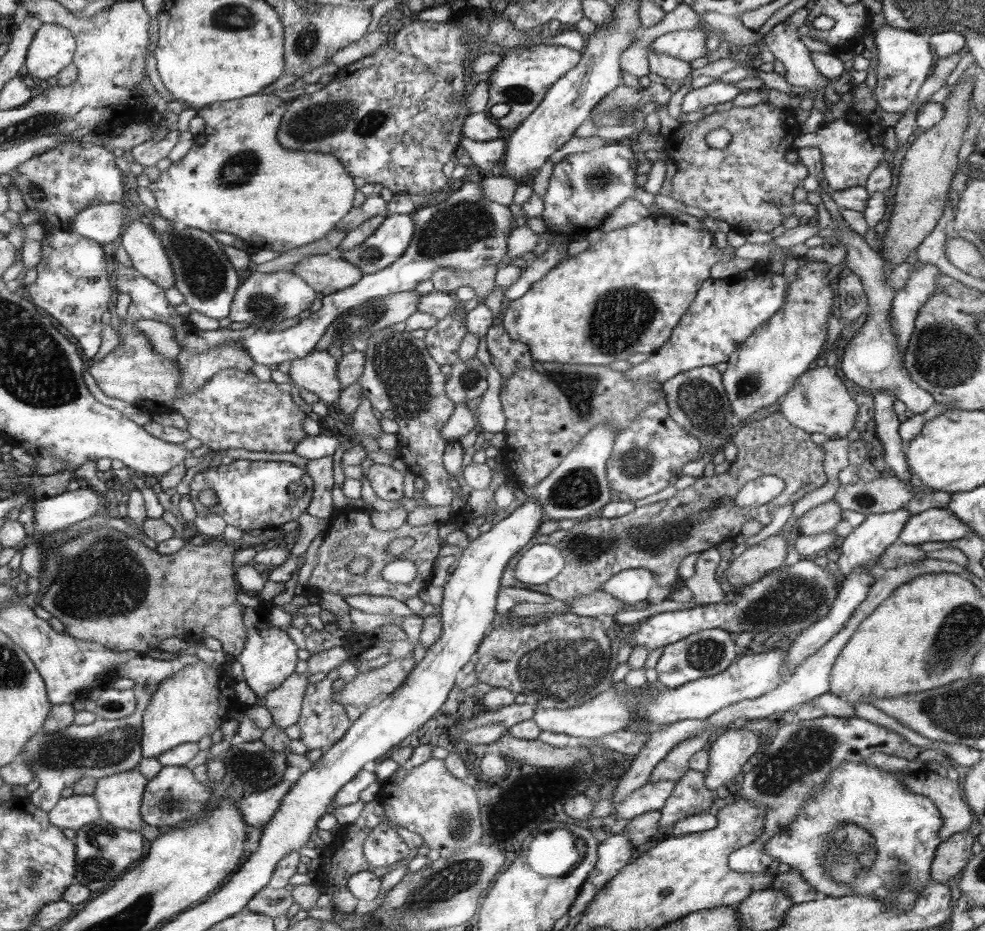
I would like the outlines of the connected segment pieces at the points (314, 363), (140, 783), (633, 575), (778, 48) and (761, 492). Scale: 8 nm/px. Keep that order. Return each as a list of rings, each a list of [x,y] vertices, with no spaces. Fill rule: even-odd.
[[[315,348],[308,355],[291,361],[290,375],[294,383],[317,394],[326,406],[336,406],[343,389],[336,376],[337,359],[328,350]]]
[[[138,766],[99,778],[93,795],[98,801],[101,818],[124,830],[144,832],[141,800],[148,782]]]
[[[645,569],[622,570],[614,574],[609,580],[602,583],[602,592],[610,593],[610,596],[624,600],[626,607],[631,605],[644,605],[648,598],[650,588],[654,586],[653,575]]]
[[[806,7],[794,12],[784,22],[780,22],[780,24],[774,26],[763,38],[766,41],[765,45],[768,46],[768,50],[774,54],[773,58],[778,60],[780,67],[786,68],[786,81],[794,87],[805,88],[806,95],[814,96],[818,88],[827,88],[829,80],[816,69],[810,50],[808,50],[799,38],[807,22],[809,12],[810,10]]]
[[[762,476],[748,482],[738,494],[734,506],[738,508],[758,508],[772,501],[784,489],[784,481],[776,476]]]

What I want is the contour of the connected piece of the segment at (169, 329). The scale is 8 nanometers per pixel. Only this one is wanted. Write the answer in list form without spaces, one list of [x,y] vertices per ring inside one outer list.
[[[140,319],[134,322],[134,327],[138,327],[140,331],[144,331],[148,335],[156,353],[160,353],[168,359],[176,359],[180,353],[180,344],[176,341],[176,333],[174,333],[172,325],[155,320]]]

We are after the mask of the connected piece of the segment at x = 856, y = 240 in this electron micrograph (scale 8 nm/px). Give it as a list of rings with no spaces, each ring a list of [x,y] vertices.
[[[819,214],[825,217],[828,224],[826,235],[831,239],[831,245],[844,246],[846,257],[844,262],[852,273],[858,275],[860,282],[864,285],[864,293],[868,302],[866,322],[852,335],[850,342],[845,346],[841,368],[853,387],[860,387],[870,393],[874,391],[892,391],[894,397],[904,402],[908,414],[922,414],[926,412],[935,402],[930,392],[920,388],[908,374],[905,364],[905,354],[898,348],[898,340],[892,334],[892,320],[890,320],[890,305],[894,299],[894,289],[886,284],[886,260],[879,252],[873,250],[866,243],[865,236],[860,236],[854,230],[846,226],[844,222],[837,222],[828,219],[826,214]]]

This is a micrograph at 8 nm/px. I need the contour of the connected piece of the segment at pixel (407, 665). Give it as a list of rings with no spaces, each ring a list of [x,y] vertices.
[[[413,655],[408,658],[392,656],[386,665],[358,672],[351,682],[344,683],[342,691],[334,692],[334,700],[343,707],[350,704],[363,710],[380,694],[392,694],[406,681],[415,666]]]

